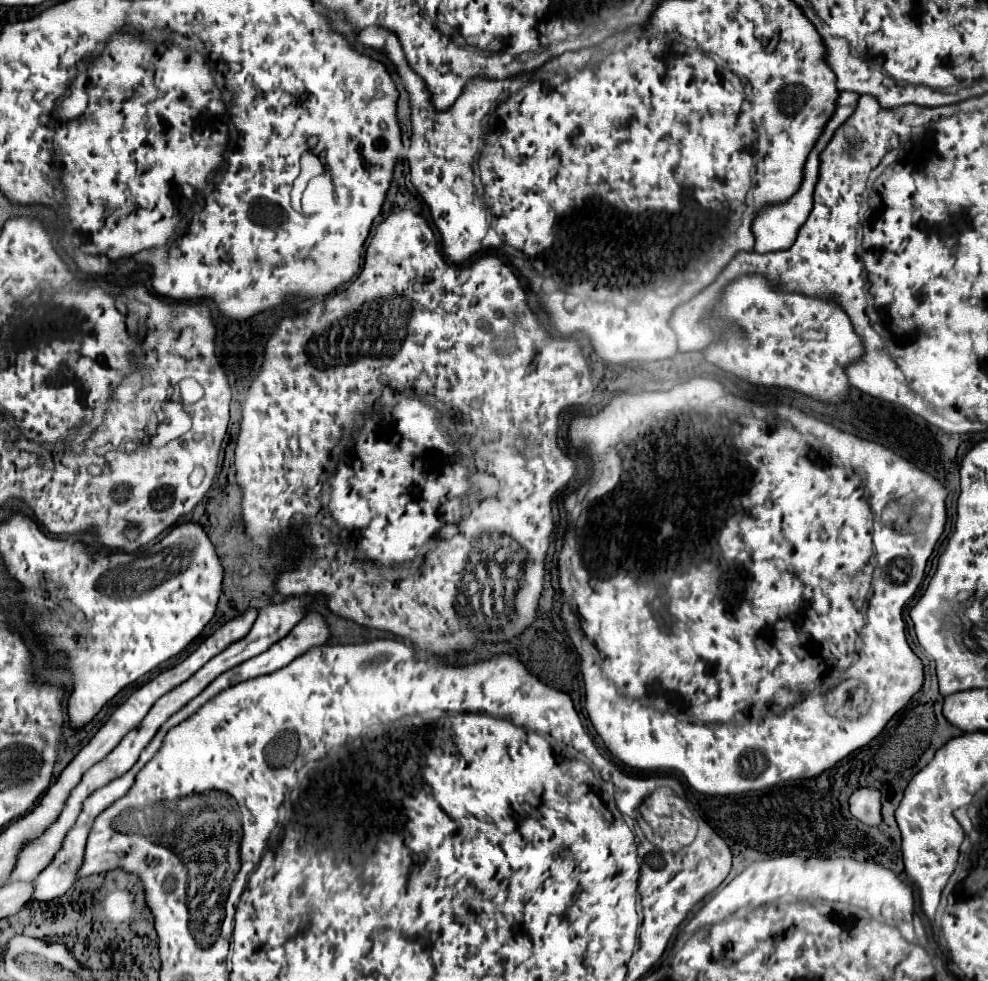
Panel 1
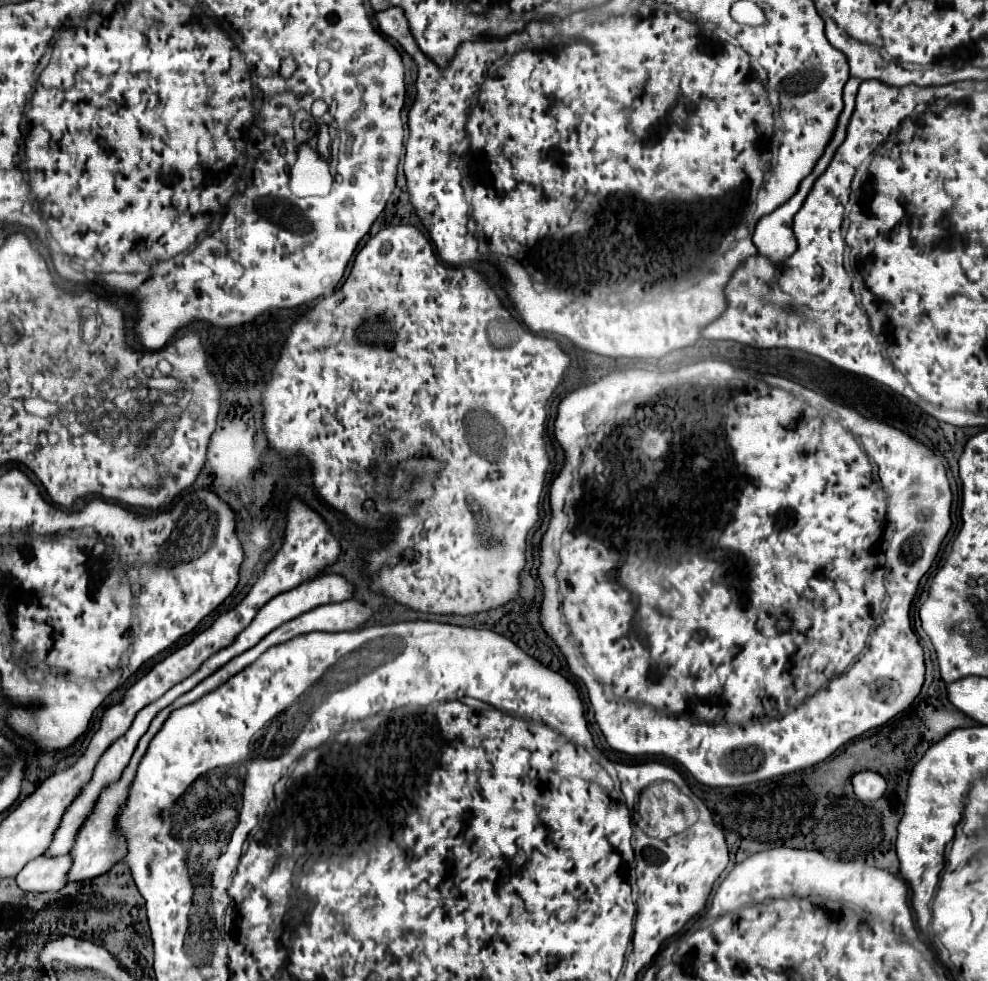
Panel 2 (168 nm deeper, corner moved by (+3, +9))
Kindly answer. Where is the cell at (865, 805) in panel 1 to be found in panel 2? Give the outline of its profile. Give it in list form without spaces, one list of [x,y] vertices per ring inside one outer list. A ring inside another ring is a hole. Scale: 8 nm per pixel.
[[[874,771],[856,773],[852,777],[852,785],[854,785],[854,793],[862,801],[878,801],[886,791],[886,781],[882,779],[882,775],[878,775]]]

